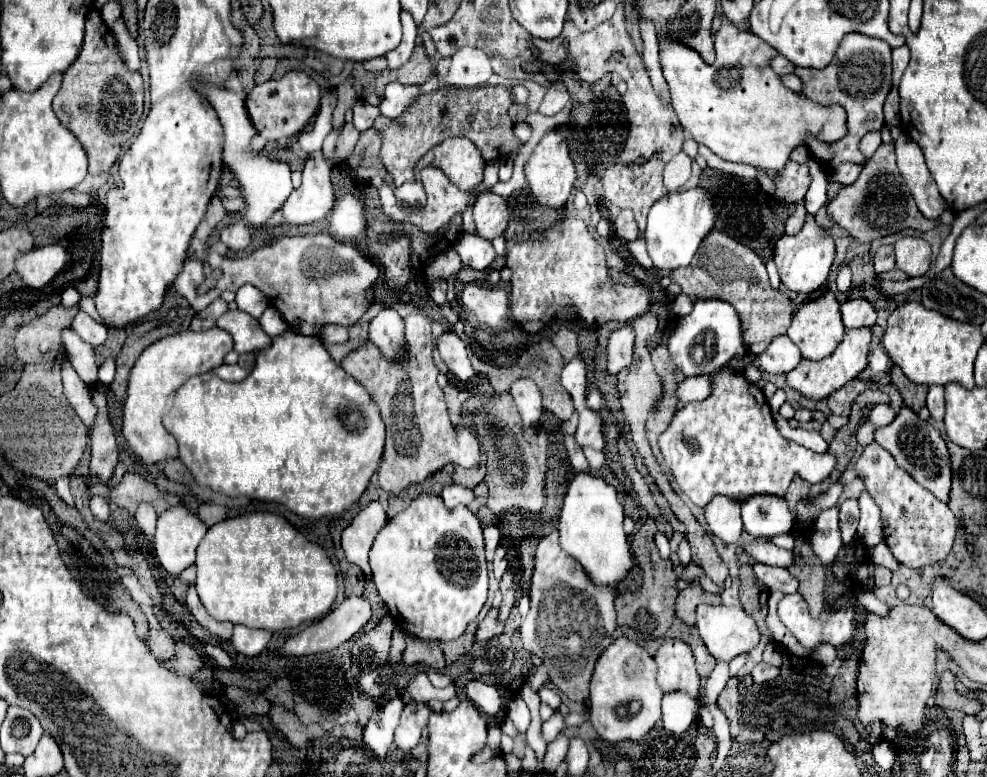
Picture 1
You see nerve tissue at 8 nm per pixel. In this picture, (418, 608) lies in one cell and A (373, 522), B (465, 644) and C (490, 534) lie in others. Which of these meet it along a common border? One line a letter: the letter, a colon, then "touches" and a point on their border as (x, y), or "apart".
A: touches (377, 533)
B: touches (454, 639)
C: touches (484, 543)

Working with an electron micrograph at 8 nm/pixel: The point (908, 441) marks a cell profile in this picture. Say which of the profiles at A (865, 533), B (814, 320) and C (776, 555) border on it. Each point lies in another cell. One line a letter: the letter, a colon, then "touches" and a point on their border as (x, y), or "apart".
A: apart
B: apart
C: apart

